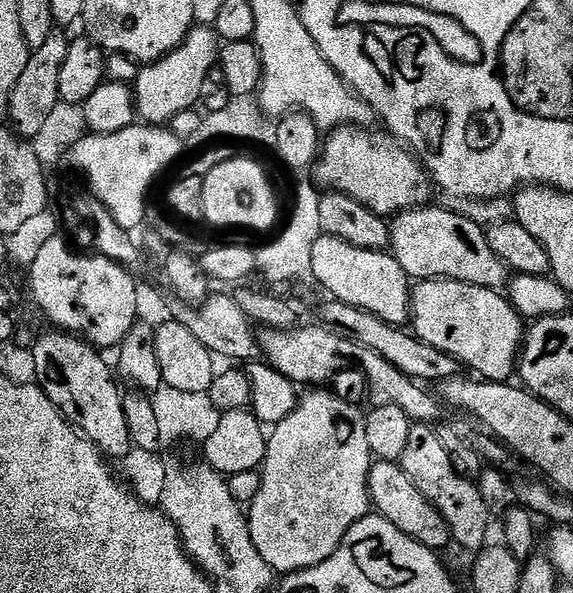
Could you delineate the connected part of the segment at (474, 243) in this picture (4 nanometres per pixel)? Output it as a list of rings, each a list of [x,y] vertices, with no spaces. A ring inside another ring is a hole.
[[[411,207],[390,219],[390,254],[402,265],[409,280],[453,279],[479,287],[500,289],[510,278],[508,266],[490,249],[483,226],[444,207]]]

